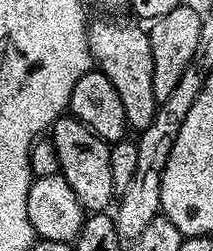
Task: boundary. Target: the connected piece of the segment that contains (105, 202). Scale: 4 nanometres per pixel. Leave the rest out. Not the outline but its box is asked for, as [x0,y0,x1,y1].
[49,115,117,213]

